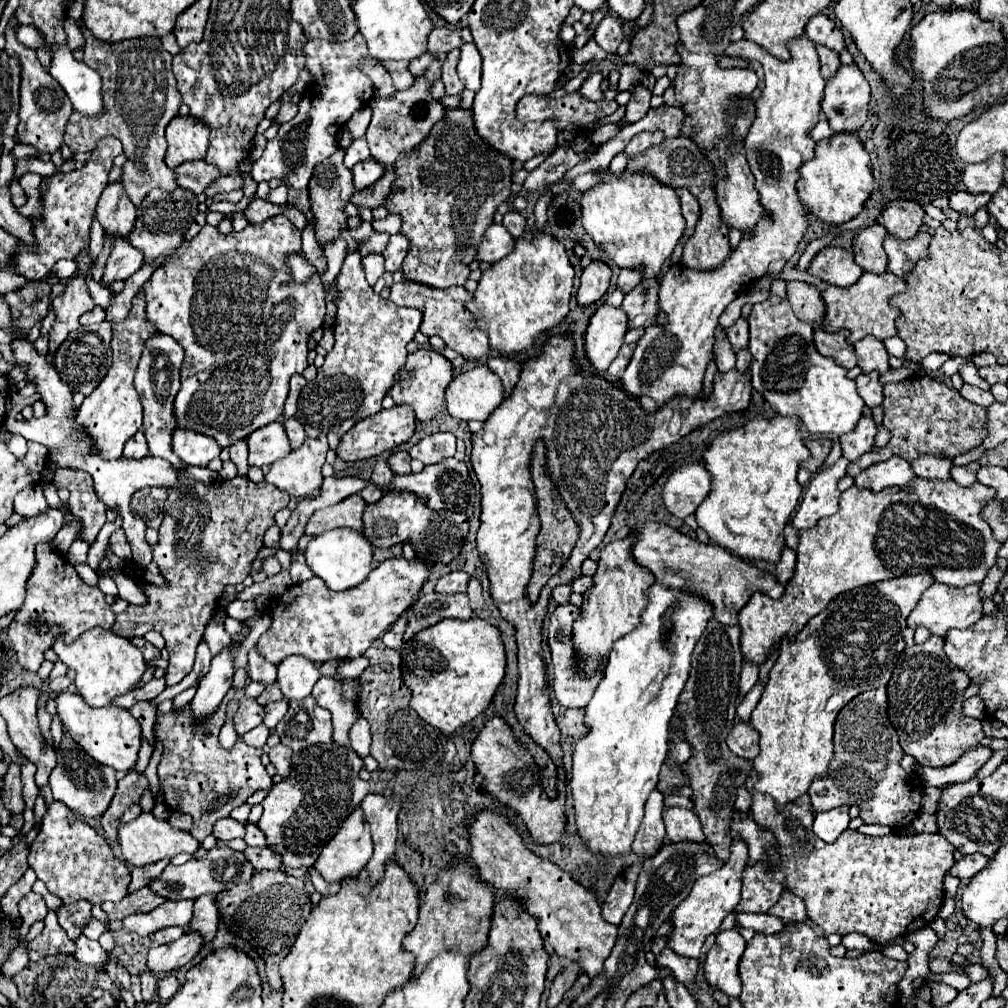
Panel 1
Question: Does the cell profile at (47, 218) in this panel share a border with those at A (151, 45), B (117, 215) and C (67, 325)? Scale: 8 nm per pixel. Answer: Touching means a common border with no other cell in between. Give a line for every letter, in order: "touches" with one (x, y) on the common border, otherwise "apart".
A: touches (109, 136)
B: touches (99, 198)
C: touches (79, 252)

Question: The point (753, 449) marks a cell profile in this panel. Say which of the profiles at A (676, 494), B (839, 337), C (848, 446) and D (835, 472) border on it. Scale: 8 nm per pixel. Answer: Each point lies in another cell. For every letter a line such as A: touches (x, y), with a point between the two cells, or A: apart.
A: touches (711, 486)
B: apart
C: apart
D: touches (795, 510)

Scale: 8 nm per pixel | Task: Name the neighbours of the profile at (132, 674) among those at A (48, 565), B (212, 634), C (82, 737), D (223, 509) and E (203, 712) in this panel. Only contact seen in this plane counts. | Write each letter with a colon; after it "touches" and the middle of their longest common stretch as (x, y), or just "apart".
A: touches (80, 635)
B: apart
C: touches (92, 705)
D: touches (119, 634)
E: apart

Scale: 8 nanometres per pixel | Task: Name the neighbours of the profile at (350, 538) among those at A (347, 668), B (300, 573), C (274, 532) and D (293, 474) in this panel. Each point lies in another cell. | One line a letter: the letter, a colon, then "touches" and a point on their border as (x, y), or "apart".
A: apart
B: touches (307, 564)
C: apart
D: apart

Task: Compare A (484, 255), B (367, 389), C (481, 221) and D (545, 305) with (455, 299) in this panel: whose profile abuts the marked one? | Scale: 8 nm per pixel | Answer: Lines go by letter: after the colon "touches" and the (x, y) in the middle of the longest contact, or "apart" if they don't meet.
A: apart
B: touches (410, 306)
C: touches (431, 286)
D: touches (476, 324)

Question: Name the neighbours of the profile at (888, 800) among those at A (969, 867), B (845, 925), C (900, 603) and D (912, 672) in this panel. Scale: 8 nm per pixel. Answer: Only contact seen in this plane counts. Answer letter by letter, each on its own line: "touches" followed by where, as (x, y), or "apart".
A: apart
B: touches (811, 804)
C: touches (832, 733)
D: touches (891, 722)

